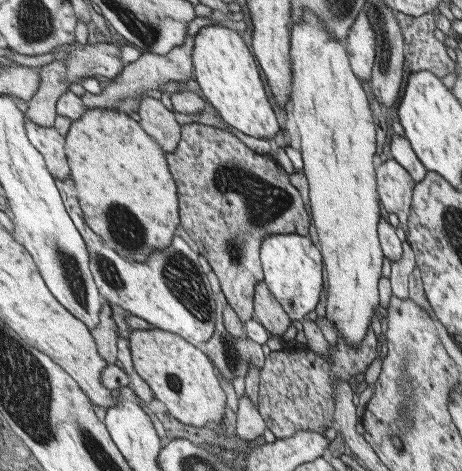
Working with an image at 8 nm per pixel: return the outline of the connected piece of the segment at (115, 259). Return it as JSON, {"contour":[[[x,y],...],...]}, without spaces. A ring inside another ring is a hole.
{"contour":[[[71,176],[65,180],[57,180],[58,188],[90,249],[90,268],[102,295],[113,304],[122,306],[131,315],[147,320],[153,328],[183,336],[196,347],[209,342],[218,324],[215,294],[220,280],[205,256],[199,251],[195,252],[181,236],[176,236],[169,248],[155,251],[146,262],[131,261],[119,256],[118,252],[111,248],[111,245],[107,245],[102,236],[87,224],[73,180]]]}

